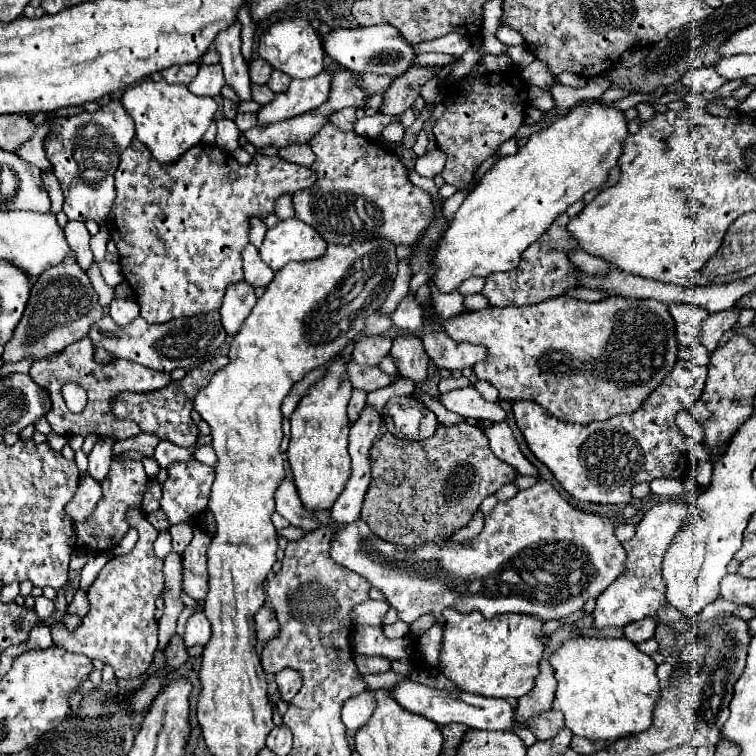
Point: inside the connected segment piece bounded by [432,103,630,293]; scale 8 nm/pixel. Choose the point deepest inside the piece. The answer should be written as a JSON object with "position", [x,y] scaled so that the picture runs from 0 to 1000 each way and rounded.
{"position":[688,258]}

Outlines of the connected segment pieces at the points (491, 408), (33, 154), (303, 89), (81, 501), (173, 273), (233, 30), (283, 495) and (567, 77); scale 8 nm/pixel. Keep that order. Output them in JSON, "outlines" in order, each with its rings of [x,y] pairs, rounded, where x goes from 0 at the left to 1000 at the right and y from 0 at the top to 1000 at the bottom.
{"outlines":[[[[619,509],[614,515],[601,515],[587,522],[582,522],[585,536],[593,544],[601,544],[611,549],[614,554],[630,554],[630,557],[667,557],[669,544],[661,538],[661,533],[648,533],[635,525],[635,520]]],[[[63,152],[63,157],[48,169],[42,184],[37,184],[34,187],[34,192],[29,192],[24,200],[21,200],[21,205],[26,208],[26,210],[32,210],[32,213],[40,213],[40,216],[45,216],[48,221],[53,221],[53,224],[58,224],[58,226],[66,226],[69,224],[69,218],[66,218],[66,213],[61,210],[61,202],[58,202],[58,183],[63,176],[63,163],[73,155],[69,152]]],[[[431,91],[410,104],[386,104],[381,120],[368,123],[360,136],[347,142],[341,149],[341,163],[354,165],[421,144],[437,126],[437,110],[439,97]]],[[[111,626],[103,634],[98,657],[87,665],[87,679],[95,684],[95,689],[106,692],[119,681],[119,676],[124,676],[132,657],[135,657],[132,639],[127,634],[122,634],[116,626]]],[[[177,184],[175,192],[159,205],[159,218],[156,218],[156,226],[153,226],[151,234],[153,234],[153,263],[151,263],[151,271],[148,271],[148,282],[140,290],[140,303],[146,306],[146,313],[148,313],[148,319],[156,327],[159,353],[161,353],[161,361],[164,361],[172,382],[180,390],[180,401],[185,403],[185,417],[196,427],[220,427],[225,422],[251,419],[251,417],[272,414],[272,411],[280,411],[280,409],[291,409],[294,393],[299,388],[299,380],[307,377],[307,374],[320,372],[320,340],[317,340],[317,335],[328,324],[331,287],[352,290],[362,279],[362,266],[373,255],[384,255],[386,258],[392,253],[399,253],[399,250],[415,245],[415,226],[410,226],[407,221],[389,218],[389,216],[381,216],[381,213],[376,213],[370,208],[354,208],[354,205],[347,205],[347,202],[339,202],[331,218],[317,218],[304,202],[288,197],[286,192],[270,192],[270,189],[257,192],[251,200],[246,200],[246,205],[241,205],[241,210],[235,210],[230,216],[214,218],[214,216],[209,216],[201,208],[201,202],[196,200],[196,194],[188,192],[183,184]]],[[[312,28],[307,36],[294,41],[286,49],[286,67],[291,70],[291,83],[296,89],[299,112],[312,120],[317,134],[331,134],[331,102],[328,83],[317,70],[317,30]]],[[[376,634],[365,649],[365,676],[389,697],[397,697],[402,702],[415,702],[426,697],[426,692],[439,692],[437,676],[407,676],[386,636]]],[[[743,97],[738,102],[738,107],[749,115],[772,115],[775,112],[775,104],[770,99],[759,99],[759,97]]]]}

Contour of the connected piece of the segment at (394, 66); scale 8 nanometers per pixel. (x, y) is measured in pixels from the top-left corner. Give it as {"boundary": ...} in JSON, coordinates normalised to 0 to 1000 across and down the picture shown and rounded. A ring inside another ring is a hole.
{"boundary":[[[492,33],[471,38],[439,38],[426,46],[429,70],[450,89],[468,97],[497,97],[497,99],[532,99],[542,91],[545,75],[550,73],[545,60],[532,52],[532,46],[516,33]]]}

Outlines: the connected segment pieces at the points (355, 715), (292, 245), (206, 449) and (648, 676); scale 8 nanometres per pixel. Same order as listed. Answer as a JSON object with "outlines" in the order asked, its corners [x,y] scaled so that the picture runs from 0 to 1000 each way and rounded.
{"outlines":[[[[481,914],[455,930],[452,954],[458,964],[471,967],[489,951],[492,940],[495,940],[495,914]]],[[[376,290],[352,306],[344,327],[347,345],[362,358],[373,356],[381,345],[410,345],[431,335],[431,319],[410,298],[397,290]]],[[[278,589],[262,591],[262,594],[259,594],[259,610],[265,610],[265,612],[270,612],[270,615],[283,618],[283,612],[286,612],[286,602],[283,602],[280,591],[278,591]]],[[[751,845],[728,866],[728,880],[738,901],[733,938],[746,943],[749,962],[759,972],[783,980],[815,980],[854,967],[862,959],[862,943],[873,914],[868,877],[833,845]]]]}

